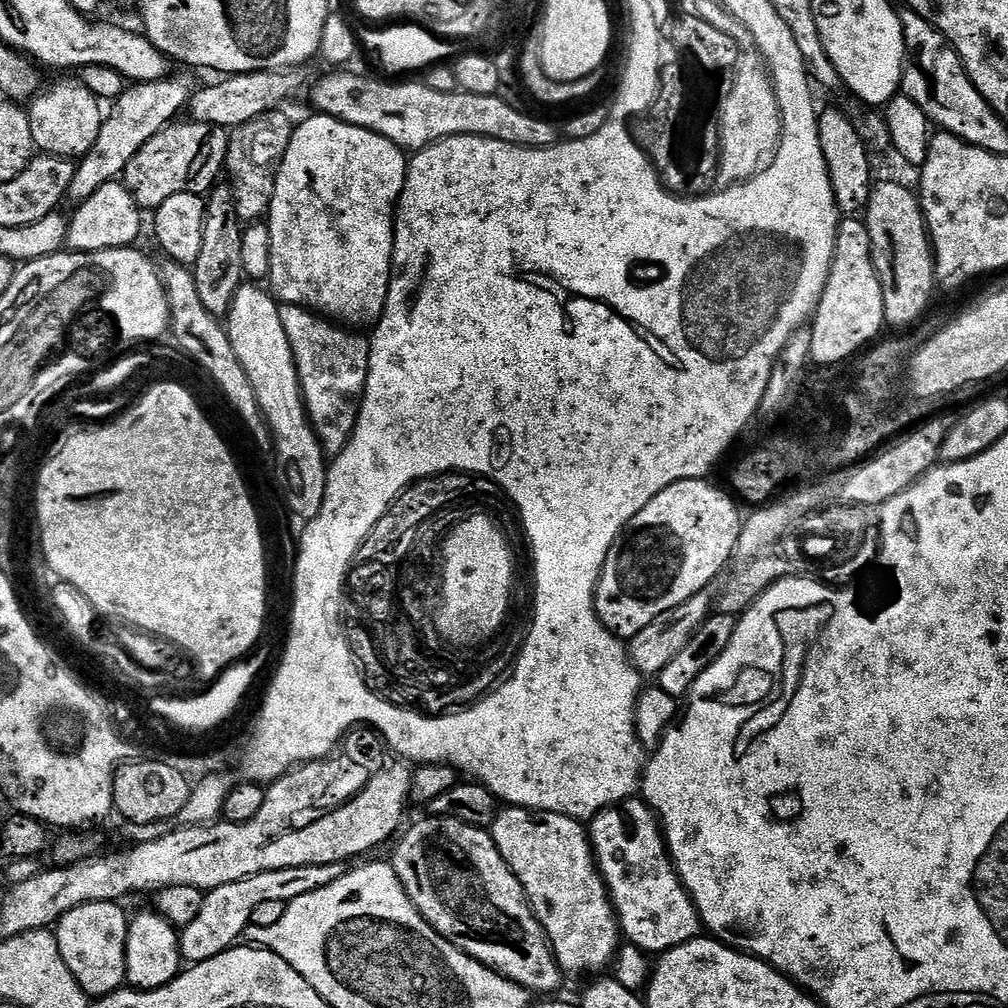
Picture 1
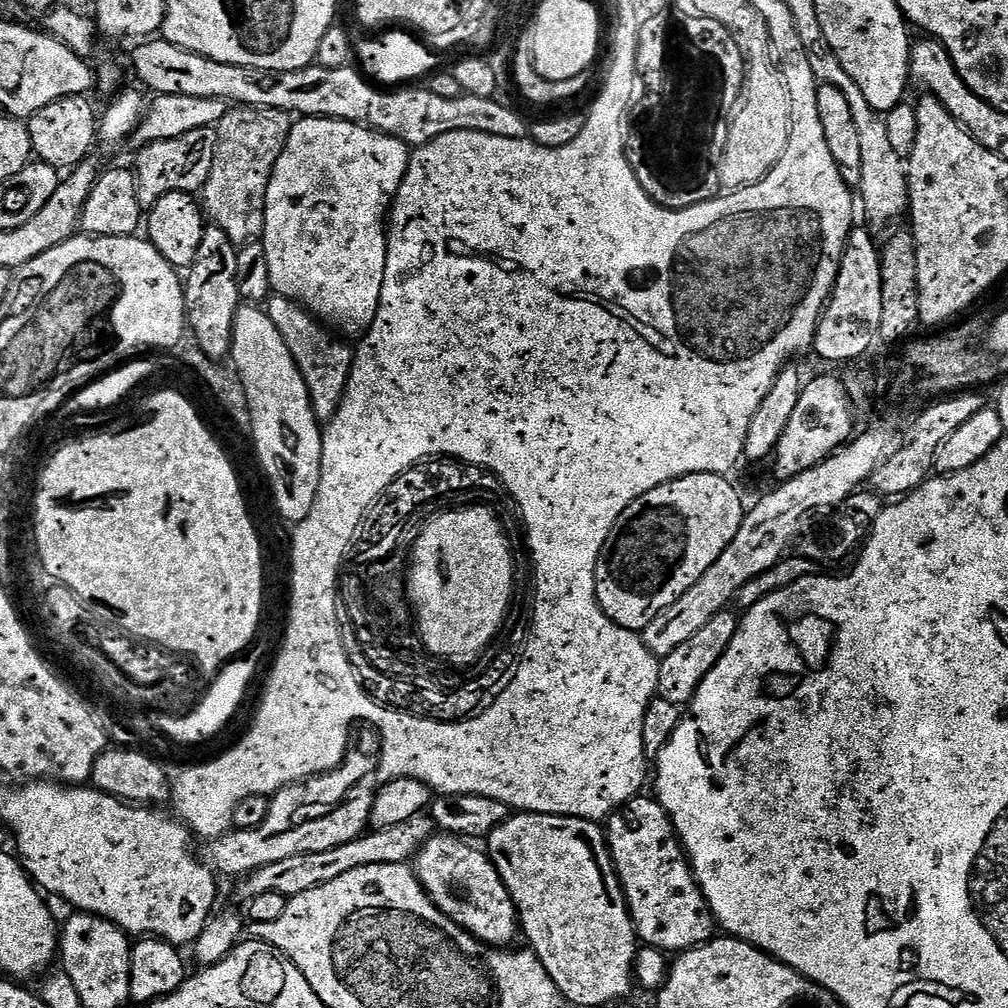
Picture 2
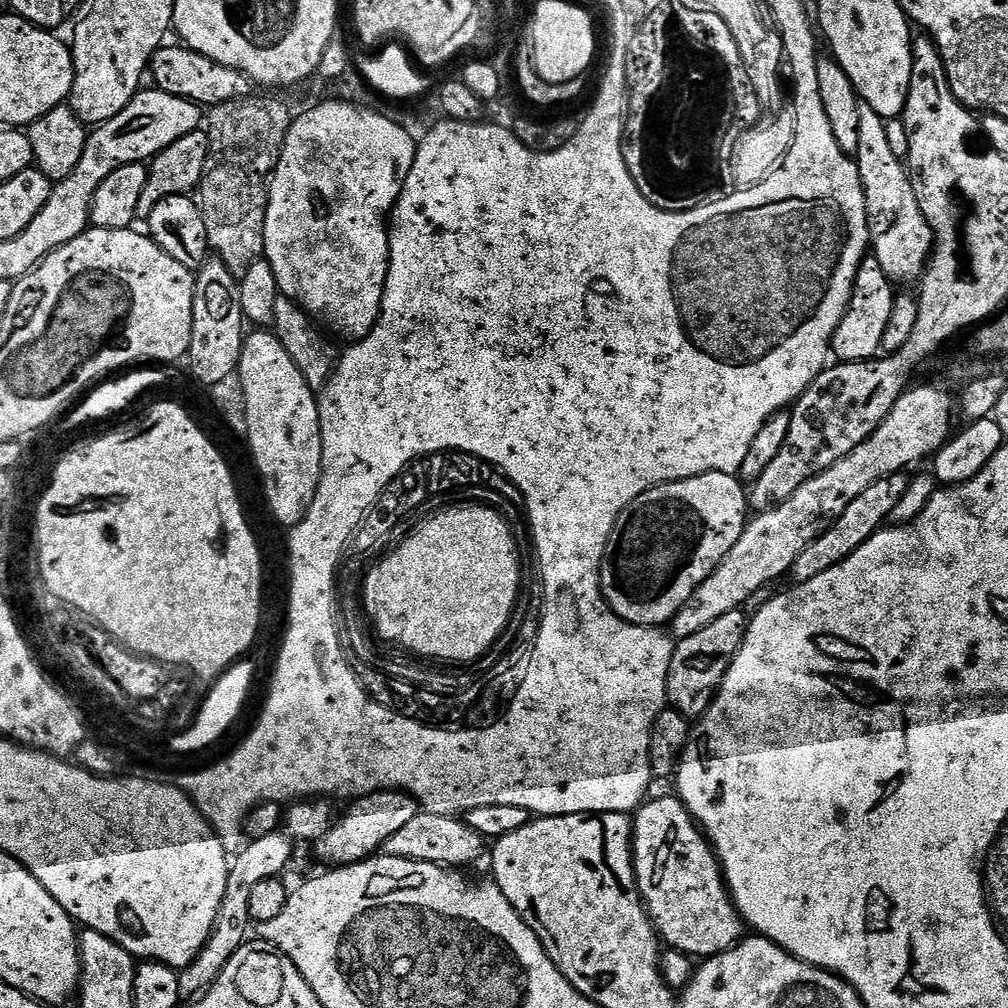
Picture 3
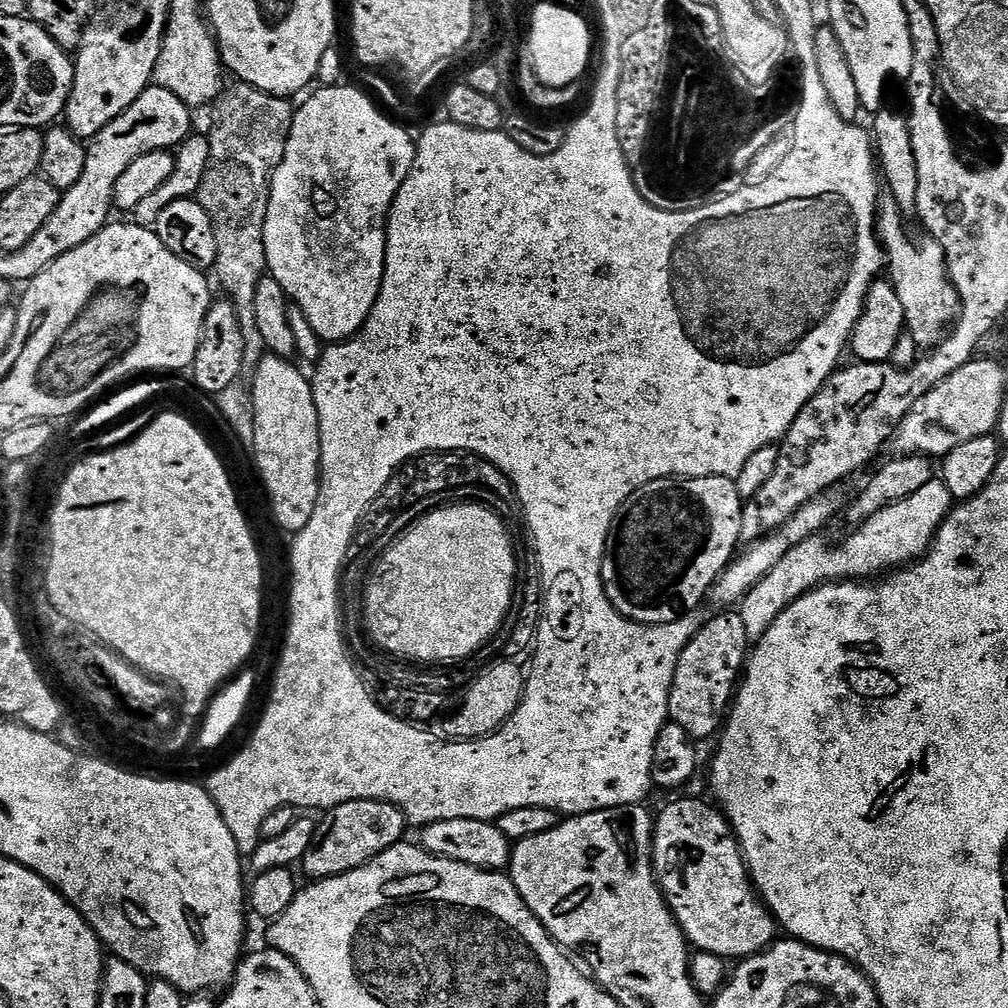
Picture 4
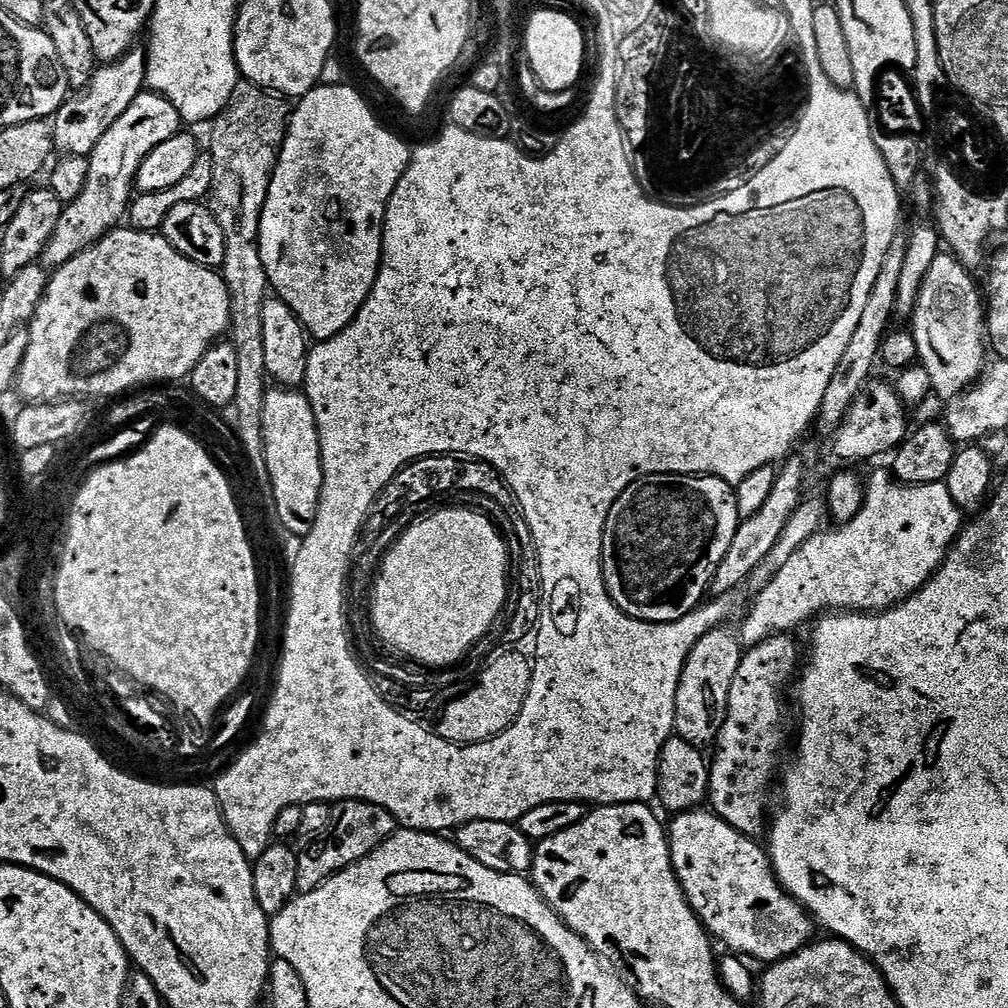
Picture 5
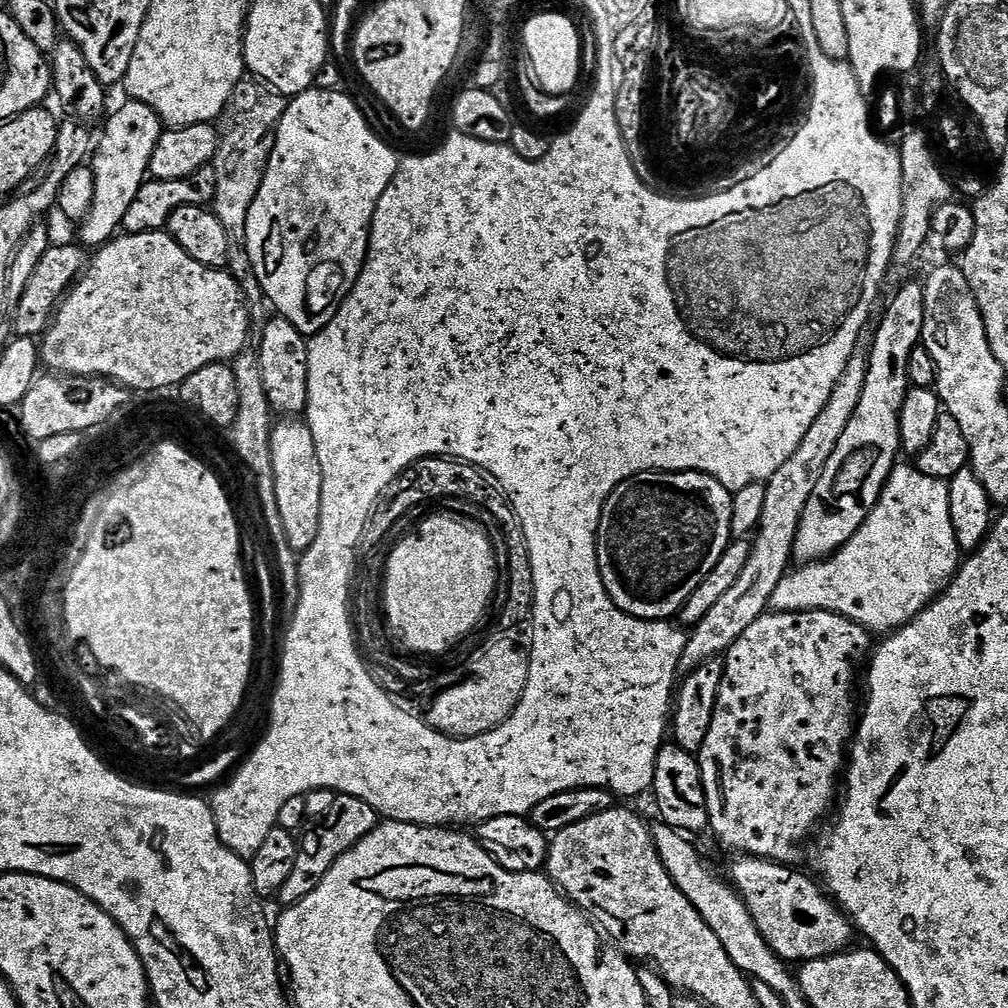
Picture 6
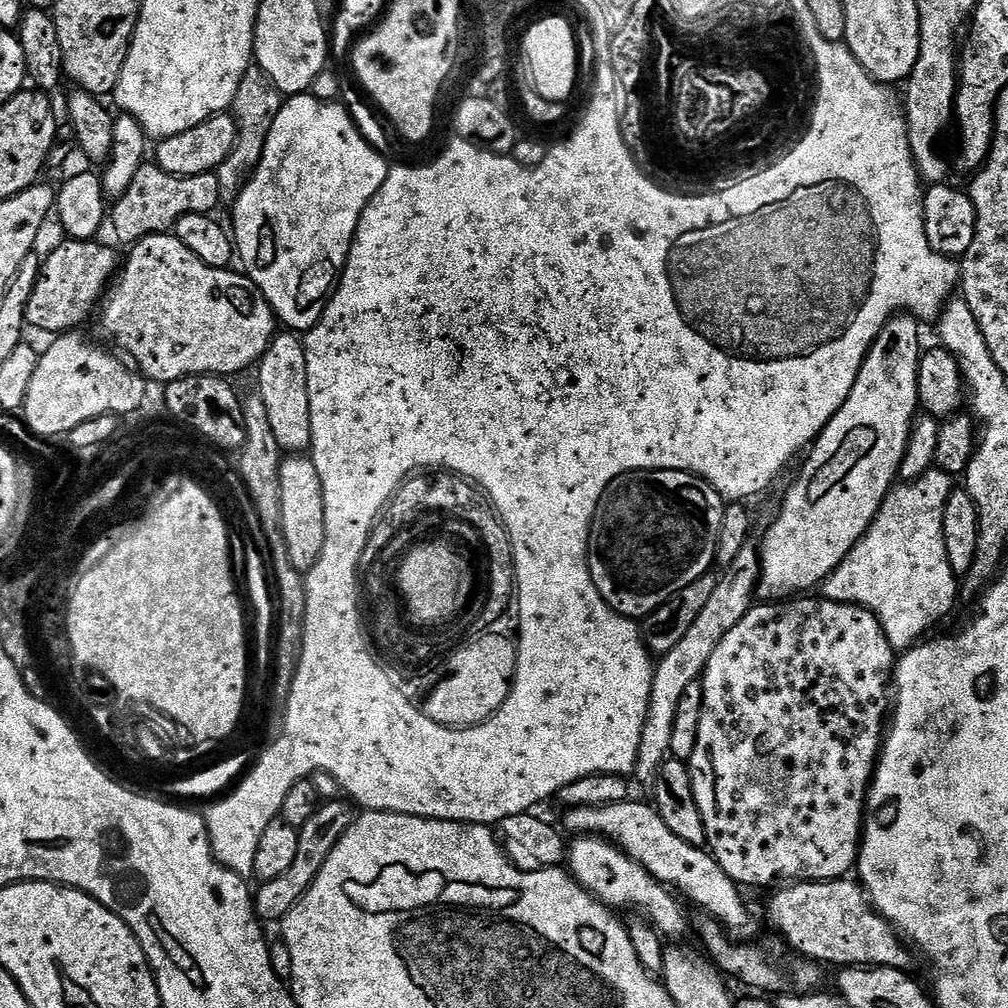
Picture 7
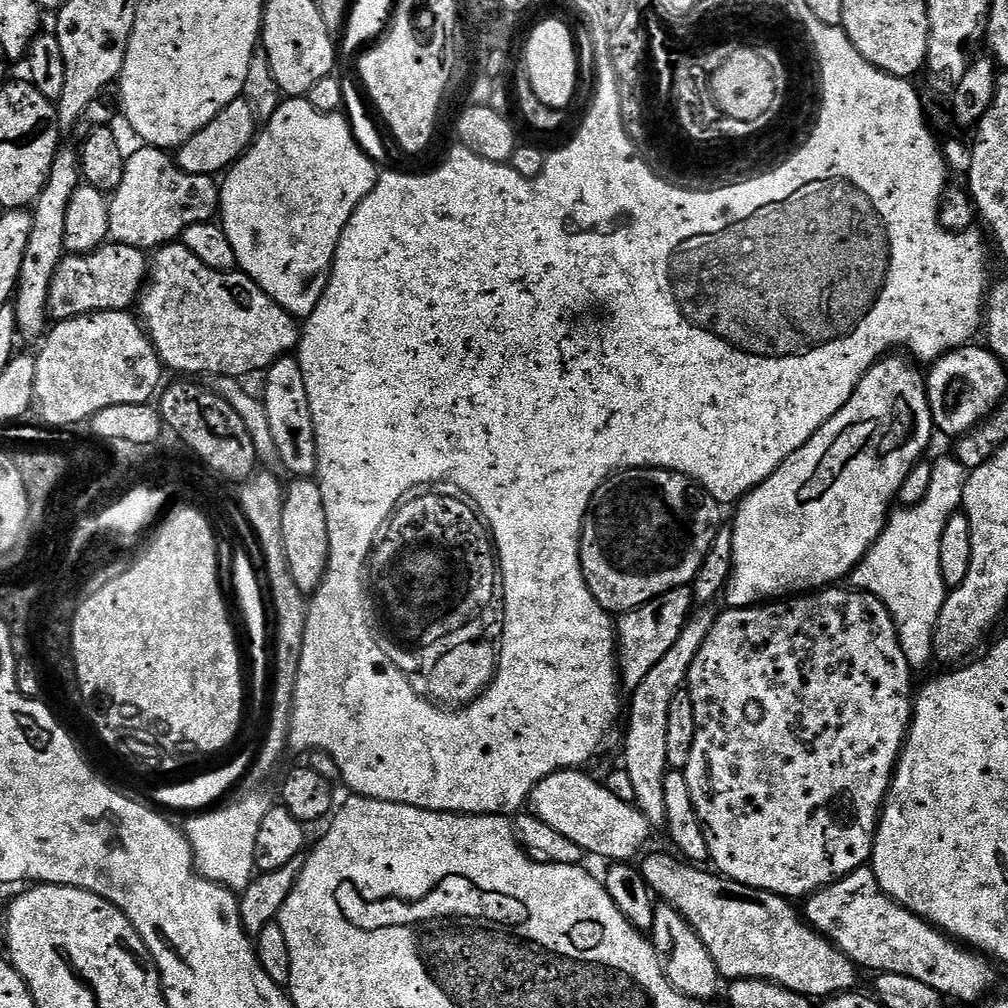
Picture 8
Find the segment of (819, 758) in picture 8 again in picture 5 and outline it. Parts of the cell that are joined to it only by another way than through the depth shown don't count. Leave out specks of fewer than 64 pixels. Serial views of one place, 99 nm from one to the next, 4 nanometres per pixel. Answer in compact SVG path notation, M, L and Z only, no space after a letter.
M777 634L770 636L762 642L758 642L757 645L749 647L747 651L741 655L740 665L738 670L734 674L734 678L730 682L730 692L728 694L728 705L724 710L724 720L720 723L720 729L716 734L714 741L714 747L710 752L710 763L708 765L708 799L707 803L710 805L711 811L715 812L716 815L722 817L730 826L734 826L734 830L738 830L742 834L751 836L753 838L759 837L765 831L766 820L763 820L764 816L764 803L768 800L768 787L772 784L772 775L777 772L781 767L780 764L780 751L784 748L784 687L788 684L788 679L795 677L798 672L798 664L796 668L796 644L792 641L793 637L788 634Z

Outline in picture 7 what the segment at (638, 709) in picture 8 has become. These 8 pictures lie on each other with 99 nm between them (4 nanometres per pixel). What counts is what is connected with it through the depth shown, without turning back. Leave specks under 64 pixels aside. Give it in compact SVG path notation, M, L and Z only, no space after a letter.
M755 543L745 544L742 550L738 550L738 558L730 562L728 568L723 569L722 575L717 579L714 586L714 594L710 594L710 599L700 613L698 619L686 630L686 638L674 646L664 656L655 661L652 670L652 685L650 686L650 706L646 710L646 722L642 726L642 742L638 742L638 758L636 759L635 779L638 778L644 786L650 786L656 777L656 771L663 766L665 760L670 756L670 734L674 730L674 714L678 710L678 701L682 699L682 694L686 691L686 686L697 683L704 675L706 662L710 662L710 654L718 650L718 642L742 622L742 618L752 607L754 607L754 597L756 596L756 585L760 583L760 554Z

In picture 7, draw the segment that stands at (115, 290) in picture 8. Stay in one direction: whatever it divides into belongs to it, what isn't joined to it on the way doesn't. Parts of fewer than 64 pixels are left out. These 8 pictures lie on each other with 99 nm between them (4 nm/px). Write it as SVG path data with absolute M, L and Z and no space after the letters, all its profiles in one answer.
M64 238L61 241L48 257L43 257L34 294L30 294L30 302L26 306L28 324L51 334L79 329L80 323L92 311L97 311L122 264L115 250L108 244L100 244L99 239Z

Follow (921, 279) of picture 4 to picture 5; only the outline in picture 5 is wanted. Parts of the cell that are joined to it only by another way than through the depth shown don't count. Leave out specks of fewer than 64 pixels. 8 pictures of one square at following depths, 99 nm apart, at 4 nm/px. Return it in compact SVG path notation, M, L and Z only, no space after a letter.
M941 254L934 258L934 266L926 274L922 282L922 290L918 294L916 308L910 317L910 331L916 343L916 354L919 363L932 379L932 392L940 395L944 402L950 401L966 388L972 387L980 378L986 367L986 304L982 299L982 288L976 285L971 271L965 268L955 256Z

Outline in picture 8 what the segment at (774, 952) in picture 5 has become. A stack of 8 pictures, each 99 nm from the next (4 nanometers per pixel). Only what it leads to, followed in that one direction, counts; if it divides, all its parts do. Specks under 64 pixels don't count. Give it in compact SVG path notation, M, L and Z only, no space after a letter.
M865 866L846 874L841 880L813 892L803 905L802 915L816 931L831 942L842 954L856 963L857 969L869 968L872 974L898 974L918 978L918 982L926 982L934 990L938 990L945 998L953 996L964 1004L972 1004L980 1000L996 984L997 965L985 953L975 951L963 943L957 942L941 932L935 924L929 924L921 916L916 916L909 908L903 908L896 901L884 895L882 886L870 866Z

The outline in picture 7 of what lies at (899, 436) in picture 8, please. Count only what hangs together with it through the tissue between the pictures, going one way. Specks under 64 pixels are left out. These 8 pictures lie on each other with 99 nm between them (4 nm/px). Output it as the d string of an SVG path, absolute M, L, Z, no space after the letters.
M897 314L888 319L862 362L854 390L850 390L846 402L836 411L834 418L830 418L828 425L820 431L810 451L803 457L804 465L796 481L789 486L772 525L765 530L764 541L758 544L760 583L756 585L756 596L761 601L783 602L811 593L808 592L811 588L819 589L824 579L866 534L882 502L897 483L900 463L906 454L913 423L920 408L918 366L922 347L919 327L921 325L915 316Z

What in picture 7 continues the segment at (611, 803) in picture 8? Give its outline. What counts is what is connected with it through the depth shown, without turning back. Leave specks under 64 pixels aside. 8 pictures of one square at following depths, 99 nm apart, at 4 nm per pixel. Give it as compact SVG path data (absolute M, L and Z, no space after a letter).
M632 803L569 807L564 812L566 814L563 827L576 836L602 836L605 840L611 840L629 858L643 866L655 880L675 890L685 901L688 899L690 903L697 904L702 910L701 913L716 920L729 933L746 931L752 924L752 916L748 913L743 898L740 897L741 885L728 877L726 870L718 866L711 852L690 846L690 842L682 842L682 838L678 838L678 834L674 834L670 826L662 822L662 818L651 803Z

